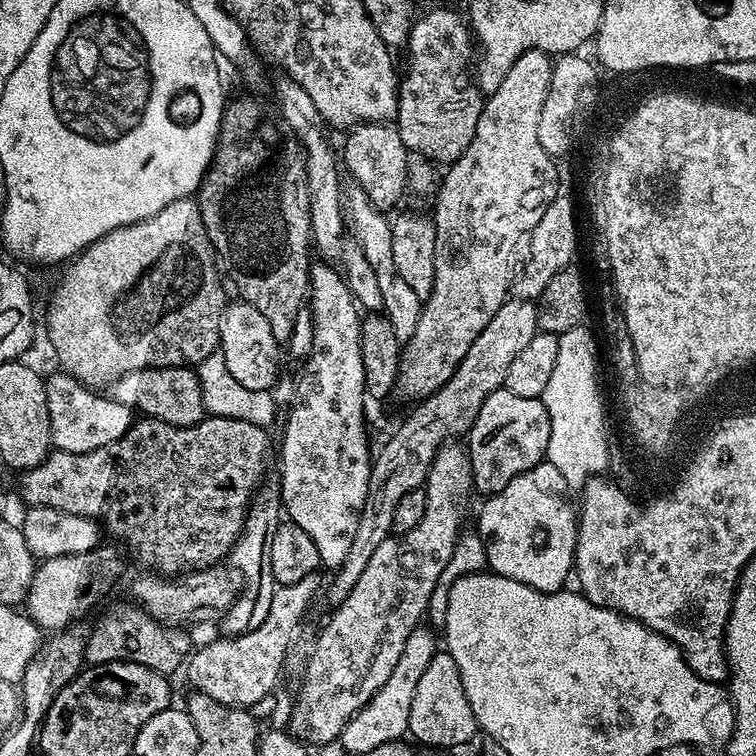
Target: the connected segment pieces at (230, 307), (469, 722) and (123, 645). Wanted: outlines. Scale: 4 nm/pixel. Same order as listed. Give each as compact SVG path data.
M245 300L237 301L225 305L220 323L220 355L239 385L250 390L269 391L277 383L280 342L274 338L270 322L257 307Z
M446 650L437 651L436 656L430 658L430 666L426 666L422 679L414 690L414 702L410 702L407 735L413 736L411 739L417 745L425 744L428 748L456 748L459 744L470 743L476 732L478 736L474 710L470 710L466 690L462 690L458 662L454 662L454 658Z
M135 603L116 604L100 616L100 621L87 633L84 641L84 658L89 665L97 664L141 664L155 672L173 674L181 671L189 655L188 640L183 631L169 630L149 612Z

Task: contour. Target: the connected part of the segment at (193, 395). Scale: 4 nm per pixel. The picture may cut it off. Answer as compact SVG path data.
M188 366L134 370L113 380L106 392L114 402L122 402L122 406L130 406L145 417L174 426L194 426L206 416L200 377Z

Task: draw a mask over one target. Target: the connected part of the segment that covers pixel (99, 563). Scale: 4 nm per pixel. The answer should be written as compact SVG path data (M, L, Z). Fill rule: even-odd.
M101 546L86 550L86 554L62 554L58 558L37 563L28 597L23 603L27 616L41 630L64 630L80 622L80 619L119 582L120 575L124 572L125 553L119 547L116 548Z

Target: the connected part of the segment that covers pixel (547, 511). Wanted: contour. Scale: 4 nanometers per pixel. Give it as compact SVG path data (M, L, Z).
M541 462L530 470L518 474L502 490L491 493L488 500L480 508L480 525L478 531L486 546L488 568L497 576L514 578L514 582L522 582L539 592L558 592L564 588L568 576L574 572L576 554L577 509L572 509L570 489L566 478L558 470L558 466Z

